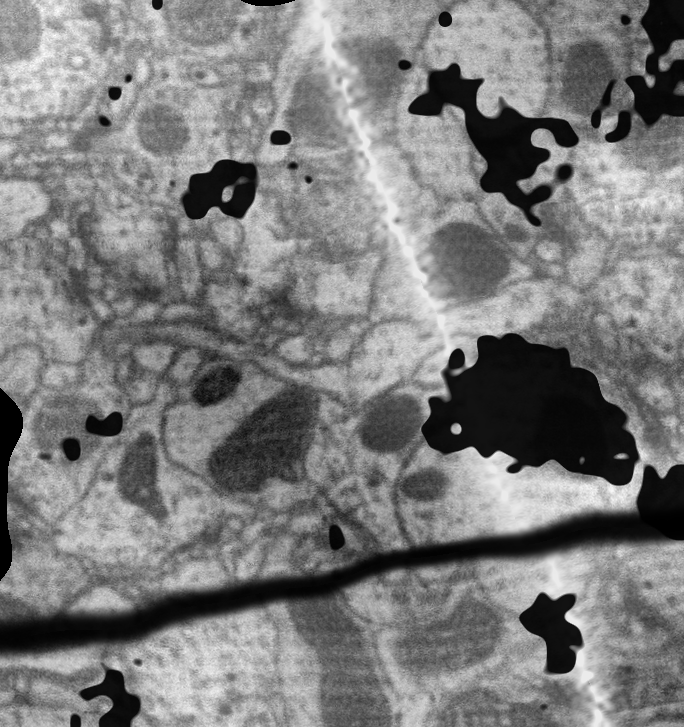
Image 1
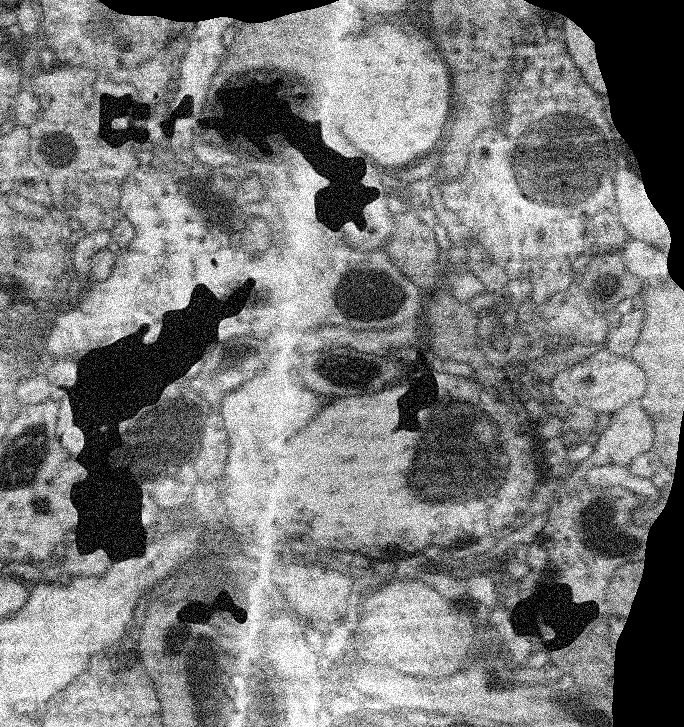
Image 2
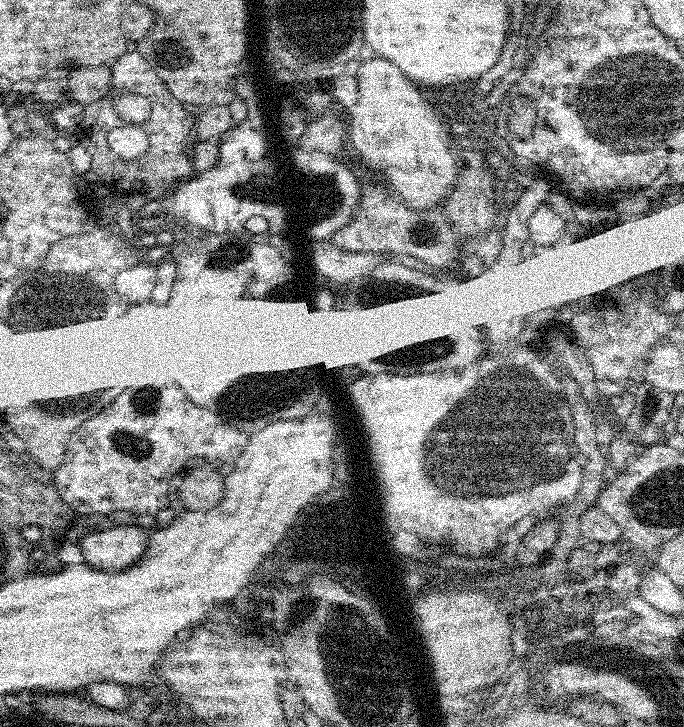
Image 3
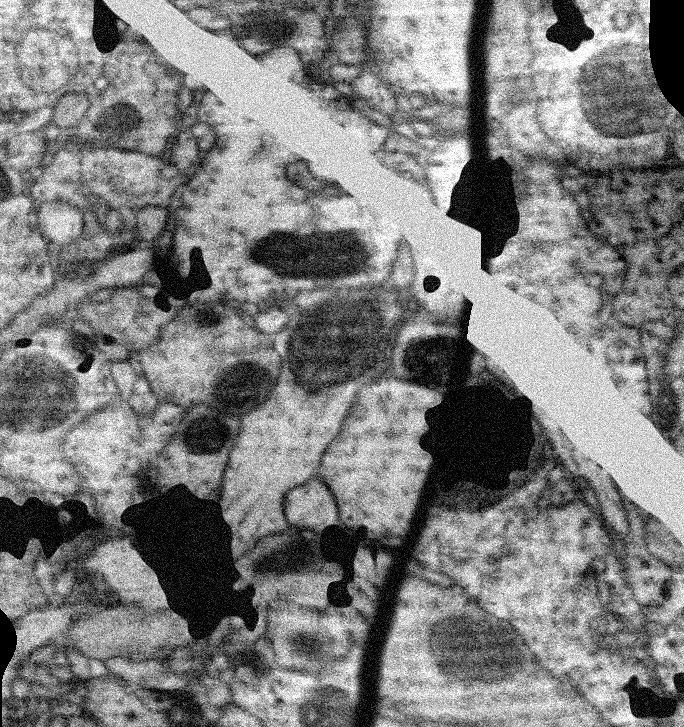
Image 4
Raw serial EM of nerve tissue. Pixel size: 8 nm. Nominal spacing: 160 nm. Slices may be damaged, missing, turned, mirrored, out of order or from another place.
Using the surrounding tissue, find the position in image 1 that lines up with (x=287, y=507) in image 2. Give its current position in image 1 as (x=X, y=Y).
(x=404, y=512)

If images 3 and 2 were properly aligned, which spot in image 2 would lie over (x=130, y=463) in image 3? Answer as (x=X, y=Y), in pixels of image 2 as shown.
(x=20, y=511)

